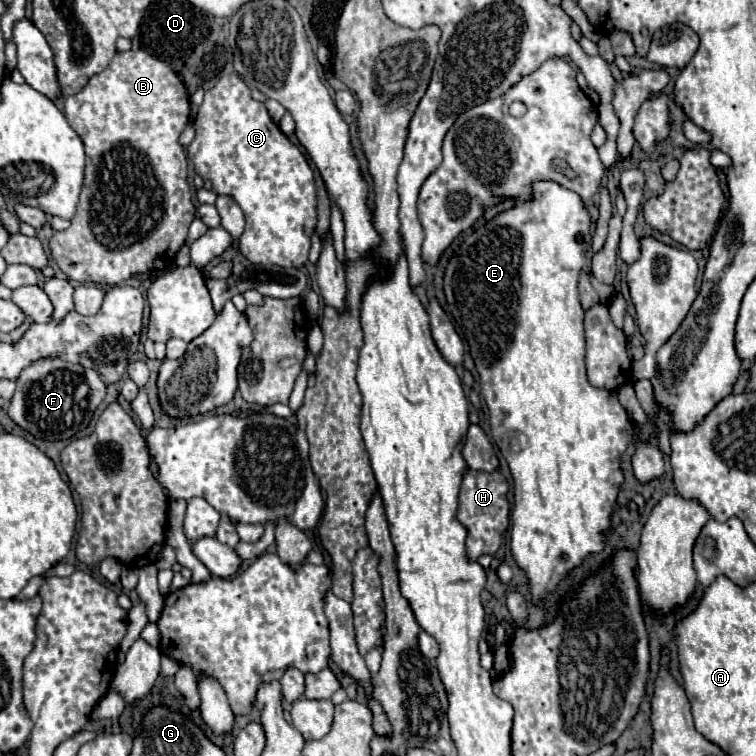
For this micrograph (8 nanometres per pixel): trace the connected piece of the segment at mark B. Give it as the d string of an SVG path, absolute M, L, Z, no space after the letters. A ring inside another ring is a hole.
M128 50L128 52L116 52L112 64L92 76L92 80L88 80L88 84L76 94L76 96L68 96L64 102L64 116L68 120L68 124L74 128L74 132L80 136L80 140L84 142L86 148L86 176L84 176L84 188L80 194L80 204L78 204L78 212L72 218L72 224L68 230L56 232L50 238L50 252L52 258L56 260L58 268L70 278L76 280L80 284L86 282L94 282L94 284L120 284L136 274L148 272L148 270L162 270L166 266L170 266L174 262L176 252L180 250L180 246L186 242L186 234L188 234L188 226L194 220L194 204L192 204L192 194L190 194L190 186L188 186L188 160L186 160L186 152L184 148L178 144L178 136L182 134L182 130L186 128L188 120L190 120L190 102L188 102L188 92L186 86L182 82L182 78L172 70L172 66L164 60L154 58L152 54L148 54L146 50Z

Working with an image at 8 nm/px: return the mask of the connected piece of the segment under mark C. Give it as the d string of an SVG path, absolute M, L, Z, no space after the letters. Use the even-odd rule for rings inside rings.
M238 74L222 76L210 90L206 90L194 120L194 130L196 136L188 146L188 158L194 164L194 172L200 174L202 180L210 180L216 194L234 198L244 212L246 230L238 250L252 264L302 268L308 262L310 236L316 228L316 186L304 154L272 122L266 106L252 98L250 88Z

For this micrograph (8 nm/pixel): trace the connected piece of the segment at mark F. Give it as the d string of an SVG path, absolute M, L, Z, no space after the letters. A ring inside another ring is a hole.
M40 358L20 372L8 416L34 438L70 440L90 426L92 416L102 404L104 396L106 384L96 370L70 364L62 358Z

